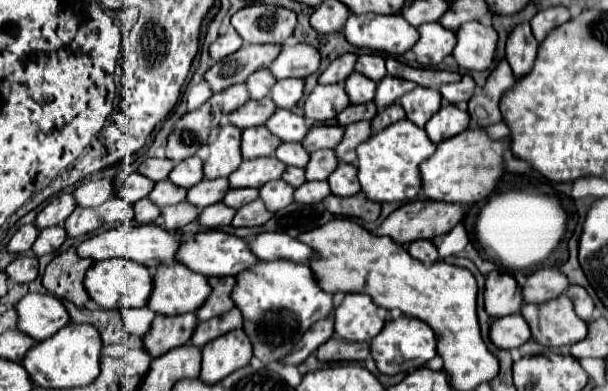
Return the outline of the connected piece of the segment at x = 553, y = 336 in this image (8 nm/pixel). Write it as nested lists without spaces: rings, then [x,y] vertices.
[[[565,294],[543,304],[525,304],[521,314],[531,328],[533,340],[547,348],[573,344],[587,334],[587,322],[577,318],[573,304]]]

